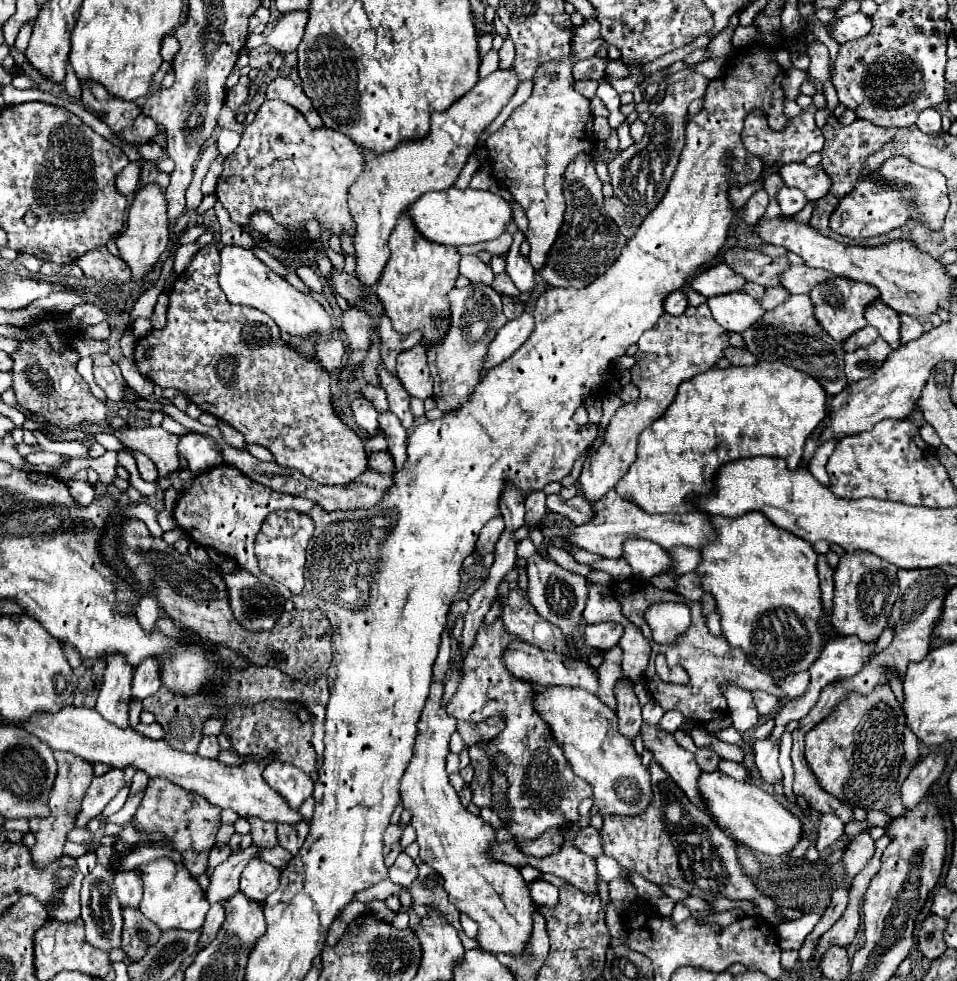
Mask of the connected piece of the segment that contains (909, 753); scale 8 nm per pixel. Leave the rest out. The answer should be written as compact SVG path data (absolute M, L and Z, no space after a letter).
M904 726L904 752L906 752L906 762L910 766L914 766L920 760L920 750L918 750L918 738L914 736L914 732Z

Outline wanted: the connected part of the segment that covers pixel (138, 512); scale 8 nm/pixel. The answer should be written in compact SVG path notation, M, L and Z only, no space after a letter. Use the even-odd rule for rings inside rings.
M147 504L132 505L126 510L119 509L118 514L143 521L155 537L162 537L164 533L157 521L155 509Z

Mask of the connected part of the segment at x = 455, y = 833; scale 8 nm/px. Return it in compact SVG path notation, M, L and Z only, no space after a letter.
M434 682L418 722L412 760L400 780L402 806L412 814L410 826L414 826L418 834L416 842L420 844L422 862L440 872L450 902L480 926L476 936L480 948L492 954L502 952L518 958L530 938L532 912L536 906L518 868L486 856L490 844L496 840L494 828L480 816L470 814L448 782L446 756L450 754L450 736L456 732L456 718L446 712L442 694L444 682Z

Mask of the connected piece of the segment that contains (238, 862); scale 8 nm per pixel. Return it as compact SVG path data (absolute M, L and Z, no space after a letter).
M248 846L242 852L232 854L228 860L224 860L220 866L216 866L214 874L210 876L210 886L206 890L206 898L208 902L222 902L226 898L230 898L232 894L238 892L238 878L244 870L244 866L258 858L258 854L262 852L262 848L258 846Z

